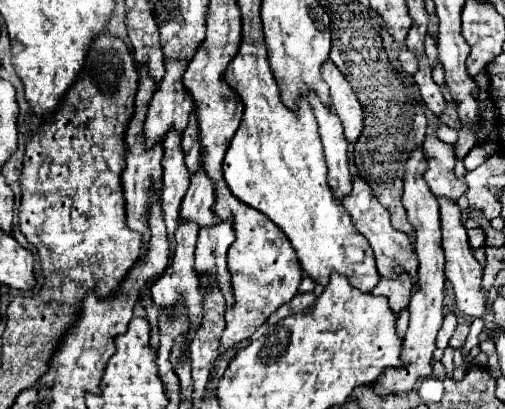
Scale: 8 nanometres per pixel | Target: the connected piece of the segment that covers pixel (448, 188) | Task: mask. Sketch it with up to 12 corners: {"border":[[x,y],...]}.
{"border":[[436,137],[422,147],[426,183],[456,203],[468,185],[454,175],[454,147]]}

